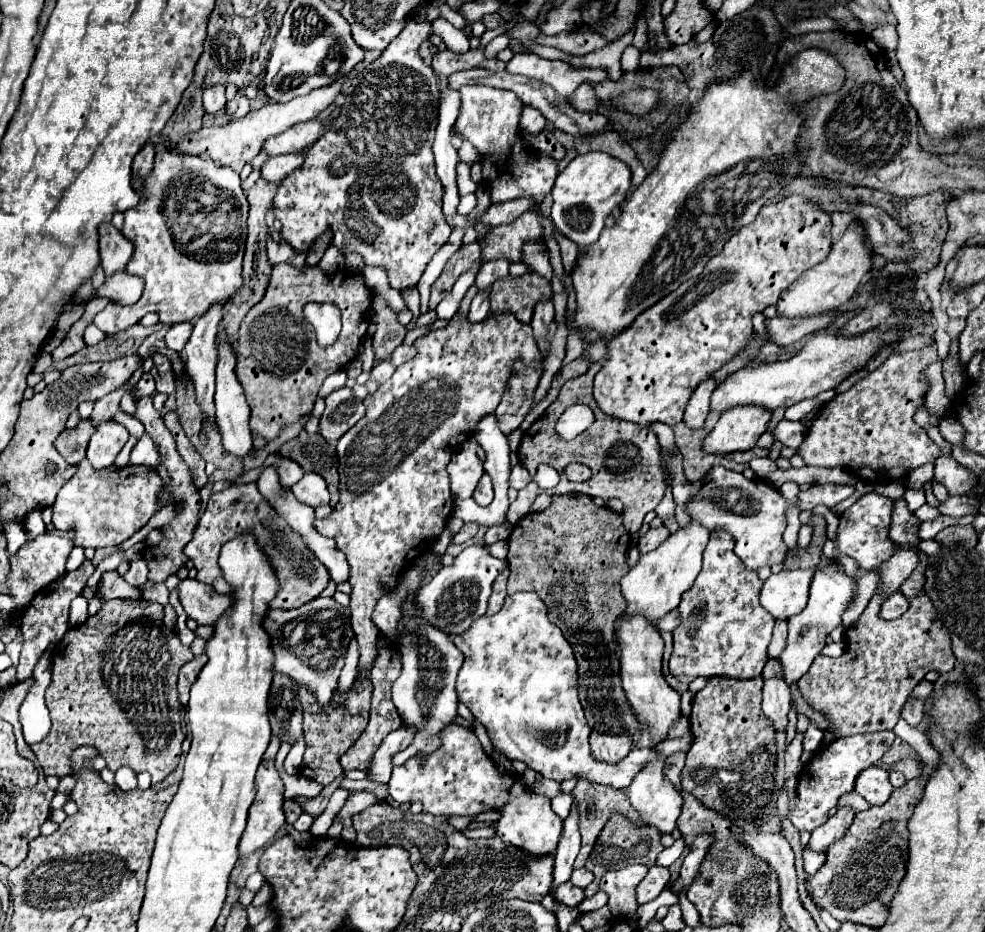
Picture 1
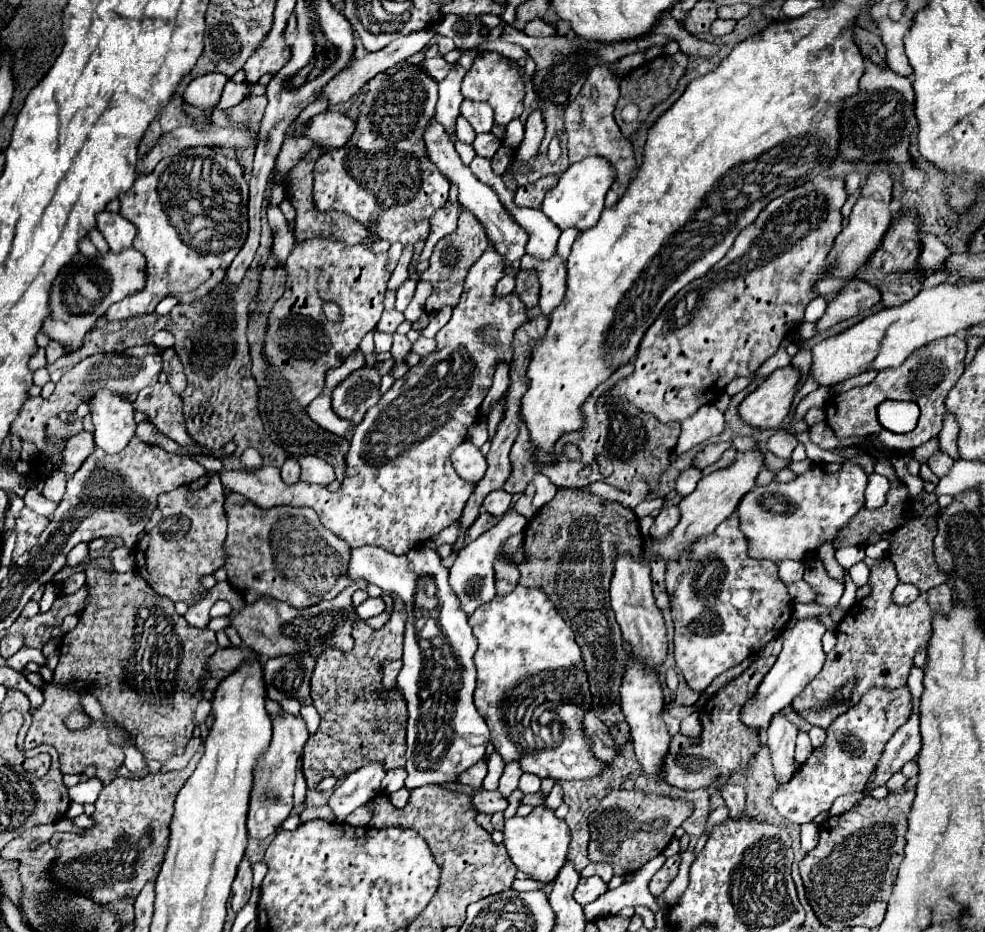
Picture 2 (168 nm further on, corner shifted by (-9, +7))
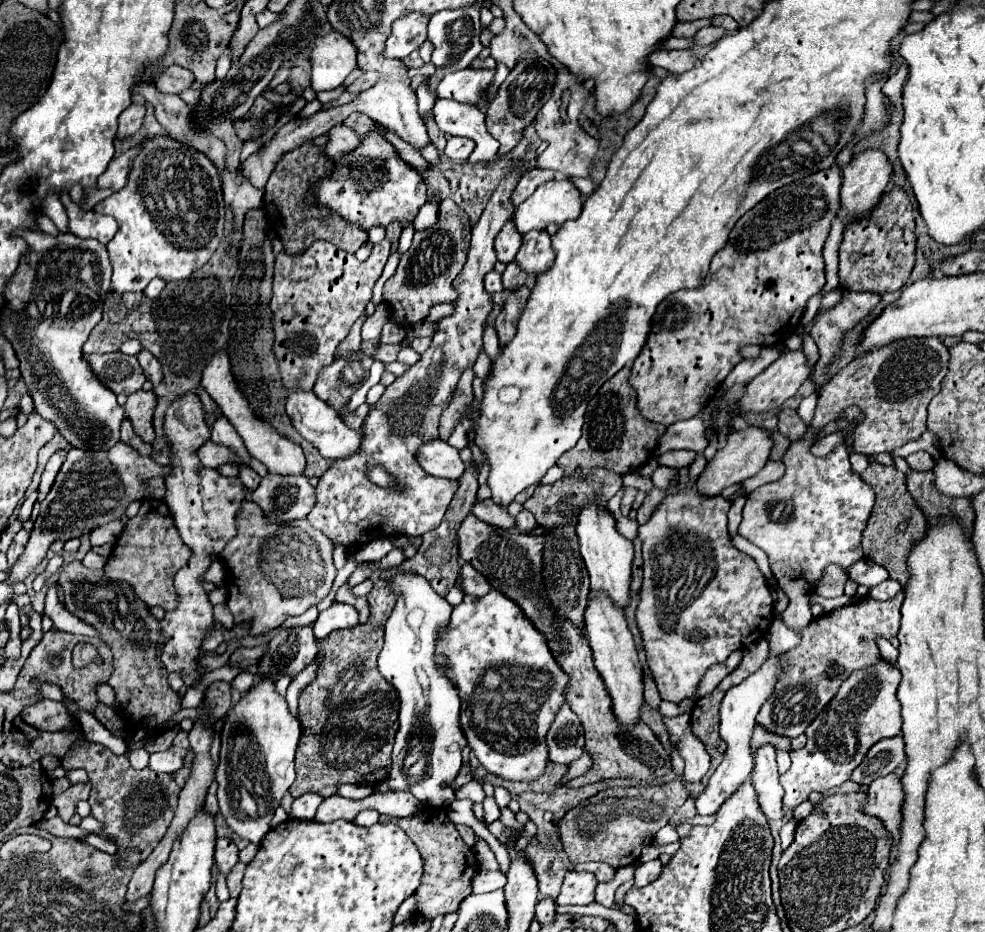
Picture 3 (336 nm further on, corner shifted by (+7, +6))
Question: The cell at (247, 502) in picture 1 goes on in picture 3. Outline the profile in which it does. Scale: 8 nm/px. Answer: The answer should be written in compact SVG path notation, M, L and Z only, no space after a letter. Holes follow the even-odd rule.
M244 500L240 512L236 514L236 528L238 534L226 544L218 558L224 564L228 576L226 606L234 614L236 624L240 624L240 620L252 620L252 636L278 628L288 616L298 616L306 612L310 606L316 606L330 594L336 578L336 568L332 562L334 544L322 532L314 530L308 520L288 524L280 524L278 520L270 522L258 504L254 504L252 500Z

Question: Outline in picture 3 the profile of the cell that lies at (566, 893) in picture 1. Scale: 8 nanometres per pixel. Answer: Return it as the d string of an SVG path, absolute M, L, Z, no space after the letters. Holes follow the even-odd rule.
M566 872L556 904L590 904L598 880L588 872Z

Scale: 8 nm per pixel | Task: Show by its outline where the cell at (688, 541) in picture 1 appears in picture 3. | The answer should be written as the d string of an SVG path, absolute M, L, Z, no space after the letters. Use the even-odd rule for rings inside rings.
M750 426L744 430L732 432L726 440L726 446L716 452L716 456L706 464L704 472L696 478L696 482L694 482L696 490L702 492L702 496L706 496L706 498L714 498L714 496L720 496L722 490L734 486L734 484L742 484L746 478L752 478L754 474L758 474L764 468L770 448L772 448L770 434L762 428Z

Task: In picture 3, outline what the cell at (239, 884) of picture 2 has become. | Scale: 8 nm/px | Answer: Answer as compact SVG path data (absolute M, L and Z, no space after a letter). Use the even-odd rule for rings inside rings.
M220 838L216 842L216 854L214 854L214 858L216 858L218 870L228 876L230 870L234 868L234 864L238 862L238 848L232 844L232 840Z

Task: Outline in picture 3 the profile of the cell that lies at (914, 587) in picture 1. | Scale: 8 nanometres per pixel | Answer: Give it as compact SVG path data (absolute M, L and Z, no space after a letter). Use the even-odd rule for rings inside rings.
M870 464L868 470L862 474L862 480L868 486L872 486L876 492L876 504L872 508L872 514L868 518L868 526L862 535L864 557L884 566L892 580L898 580L902 586L906 586L910 580L908 554L912 552L912 546L918 544L922 540L922 536L926 534L926 518L906 488L906 476L902 472L898 472L894 466ZM902 522L908 522L906 530L898 530L898 526ZM892 532L894 532L894 538ZM896 540L898 540L898 545ZM892 547L894 555L892 555Z

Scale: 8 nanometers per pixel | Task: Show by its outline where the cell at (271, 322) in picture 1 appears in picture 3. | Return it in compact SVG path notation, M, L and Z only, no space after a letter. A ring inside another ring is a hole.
M316 240L316 244L300 254L292 256L282 250L276 256L270 324L274 332L272 350L286 392L298 388L312 390L322 368L334 362L338 344L348 336L348 330L372 300L374 282L382 274L390 248L392 244L382 240L372 248L368 260L360 262L354 254L344 252L326 240Z

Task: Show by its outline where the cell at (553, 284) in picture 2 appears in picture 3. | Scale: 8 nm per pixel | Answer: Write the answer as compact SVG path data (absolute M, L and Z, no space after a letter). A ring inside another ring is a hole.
M532 230L532 232L524 234L522 248L516 254L516 262L526 274L540 276L540 274L548 272L550 266L554 264L554 252L550 246L548 232Z

